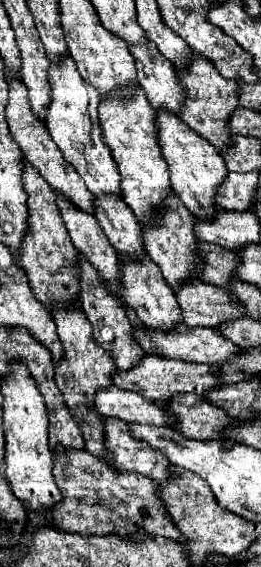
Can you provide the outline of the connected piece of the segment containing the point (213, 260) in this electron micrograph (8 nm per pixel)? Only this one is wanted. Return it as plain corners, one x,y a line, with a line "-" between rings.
206,241
198,243
198,255
206,259
206,267
202,267
202,275
198,275
198,279
216,287
228,287
232,271
238,265
238,255
230,249

